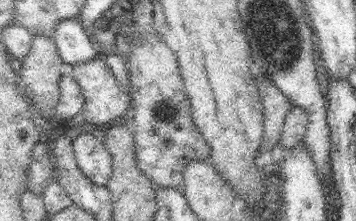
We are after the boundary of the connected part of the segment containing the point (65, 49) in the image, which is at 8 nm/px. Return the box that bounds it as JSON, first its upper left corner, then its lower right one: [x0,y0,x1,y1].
[54,19,100,67]

